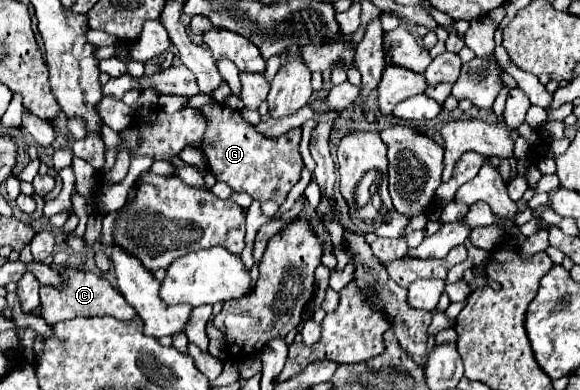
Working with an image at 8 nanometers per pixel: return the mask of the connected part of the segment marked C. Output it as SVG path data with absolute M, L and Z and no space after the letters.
M64 270L66 284L64 290L54 290L50 286L42 288L42 318L48 324L56 324L60 320L72 320L76 316L112 316L118 320L132 320L136 312L126 304L124 296L112 288L112 284L92 272L80 270Z

